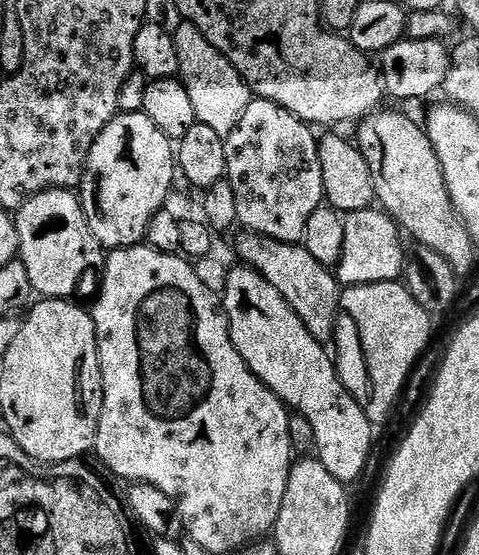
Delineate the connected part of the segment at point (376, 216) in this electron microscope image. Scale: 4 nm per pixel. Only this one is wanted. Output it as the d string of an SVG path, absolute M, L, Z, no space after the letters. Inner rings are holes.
M370 208L367 210L360 210L359 212L351 212L350 214L344 215L343 228L343 248L341 259L338 260L335 265L335 277L342 287L347 286L362 286L363 284L379 284L380 282L396 282L405 273L405 259L407 257L407 246L406 243L401 243L401 238L403 239L402 231L399 229L396 222L385 213L384 210L380 208Z

